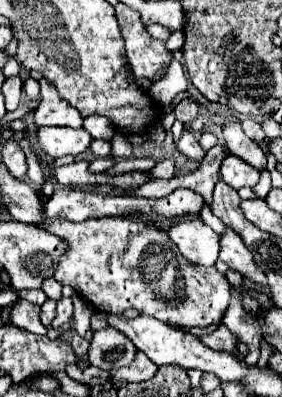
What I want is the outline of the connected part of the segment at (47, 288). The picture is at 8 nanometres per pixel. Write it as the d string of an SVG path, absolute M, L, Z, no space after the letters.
M45 279L43 281L43 287L41 287L49 299L61 299L61 283L57 283L55 279Z

